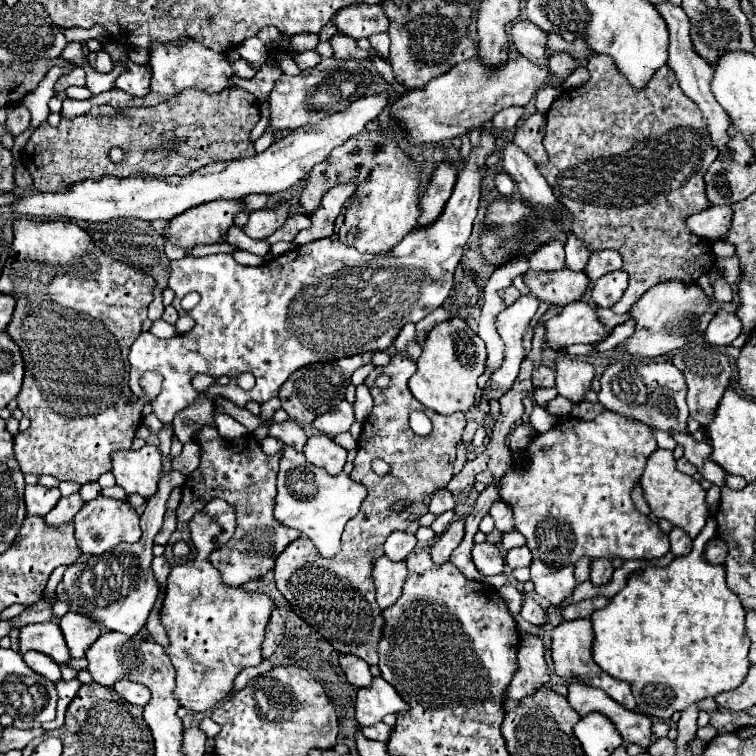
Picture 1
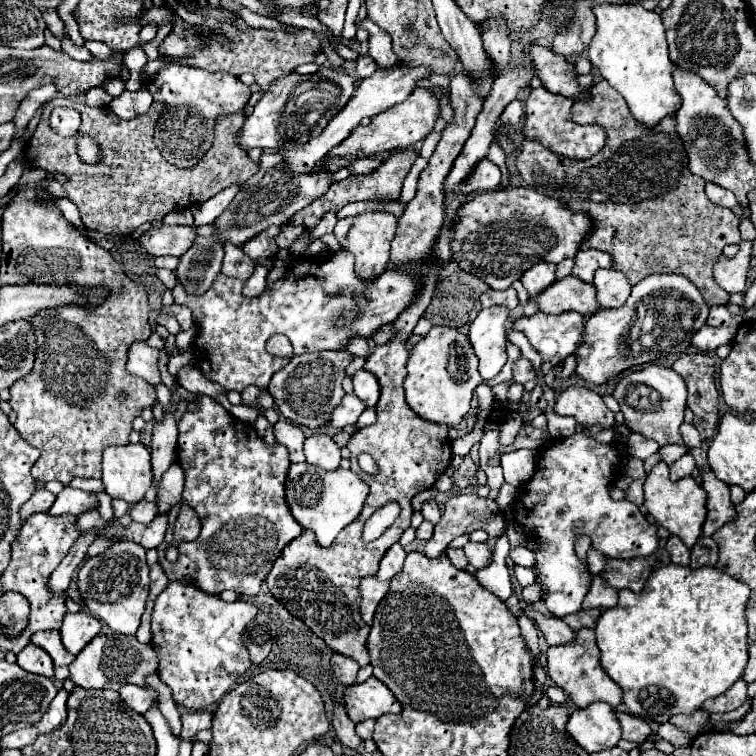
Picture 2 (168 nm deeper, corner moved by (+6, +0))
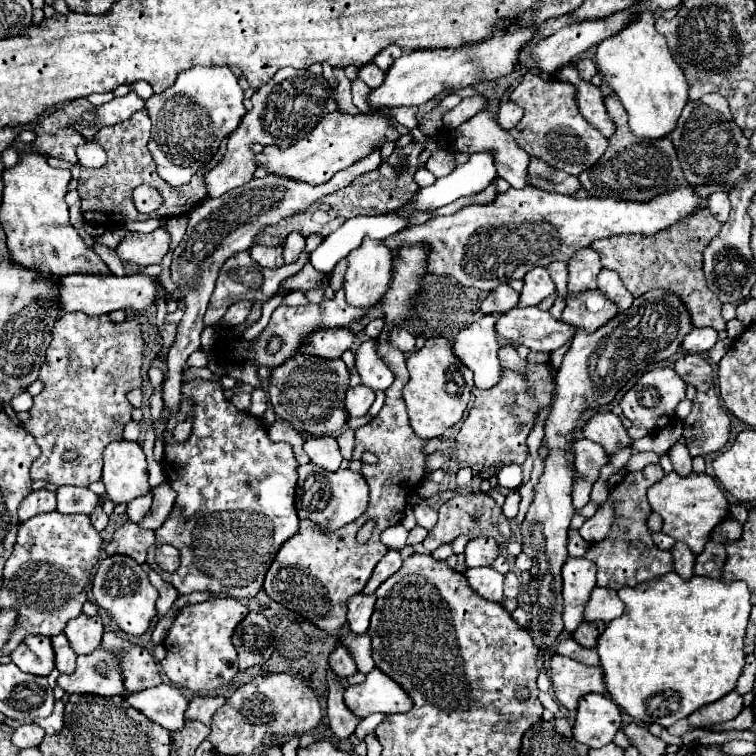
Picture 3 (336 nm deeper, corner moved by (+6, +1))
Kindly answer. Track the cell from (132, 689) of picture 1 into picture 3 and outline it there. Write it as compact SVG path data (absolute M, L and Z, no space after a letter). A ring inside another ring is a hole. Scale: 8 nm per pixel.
M162 683L152 689L144 689L126 697L128 705L138 709L150 721L162 725L170 733L182 731L184 727L184 711L188 707L188 699L168 683Z

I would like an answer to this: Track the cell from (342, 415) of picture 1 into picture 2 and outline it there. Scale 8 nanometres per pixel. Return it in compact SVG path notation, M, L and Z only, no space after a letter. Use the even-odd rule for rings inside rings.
M346 394L342 398L342 402L336 406L336 410L332 412L332 420L330 424L334 428L344 428L348 424L356 424L358 416L366 410L366 404L356 396L356 394Z

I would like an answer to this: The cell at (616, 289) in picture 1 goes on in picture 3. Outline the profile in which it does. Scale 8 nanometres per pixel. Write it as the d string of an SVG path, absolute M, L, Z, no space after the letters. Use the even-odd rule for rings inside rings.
M602 269L600 275L598 275L598 289L620 309L620 311L626 311L634 297L630 295L630 291L624 287L620 275L616 275L616 271L608 271L608 269Z

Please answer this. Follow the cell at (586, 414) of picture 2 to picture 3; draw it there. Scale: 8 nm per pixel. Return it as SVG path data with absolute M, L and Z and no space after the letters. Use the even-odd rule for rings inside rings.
M612 411L596 413L590 421L586 421L586 425L582 427L582 433L586 439L600 443L608 455L614 455L620 447L626 447L632 443L620 417L614 415Z

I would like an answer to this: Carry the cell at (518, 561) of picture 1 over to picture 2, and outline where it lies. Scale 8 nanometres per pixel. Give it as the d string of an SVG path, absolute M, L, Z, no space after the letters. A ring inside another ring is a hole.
M514 548L510 550L510 558L514 564L524 566L524 568L534 568L534 552L530 552L528 548Z

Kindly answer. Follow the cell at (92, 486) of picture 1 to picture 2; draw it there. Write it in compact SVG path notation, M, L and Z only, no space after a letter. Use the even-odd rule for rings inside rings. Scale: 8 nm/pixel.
M106 492L96 494L98 496L98 512L102 512L104 520L112 520L114 512L112 512L112 498Z

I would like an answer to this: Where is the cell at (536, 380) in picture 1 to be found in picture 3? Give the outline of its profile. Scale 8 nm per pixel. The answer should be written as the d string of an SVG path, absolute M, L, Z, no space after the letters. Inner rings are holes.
M512 345L500 347L500 351L498 351L498 357L500 357L500 363L502 363L502 367L506 367L506 369L512 369L512 371L516 371L516 373L520 373L520 375L526 375L526 373L528 373L528 369L526 369L528 361L526 361L526 359L522 359L522 357L516 353L516 349L514 349Z

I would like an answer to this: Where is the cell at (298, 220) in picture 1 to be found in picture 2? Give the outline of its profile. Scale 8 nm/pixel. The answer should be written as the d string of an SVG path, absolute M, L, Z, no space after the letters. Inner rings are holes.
M284 226L282 232L280 232L280 236L278 236L278 246L280 248L290 248L298 240L298 236L302 232L304 232L302 226Z

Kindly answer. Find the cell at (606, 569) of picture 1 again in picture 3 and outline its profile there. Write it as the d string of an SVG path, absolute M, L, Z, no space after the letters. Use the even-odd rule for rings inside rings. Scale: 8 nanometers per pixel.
M594 587L590 593L590 599L584 609L584 619L586 621L612 621L624 613L624 603L620 597L606 589L606 587Z

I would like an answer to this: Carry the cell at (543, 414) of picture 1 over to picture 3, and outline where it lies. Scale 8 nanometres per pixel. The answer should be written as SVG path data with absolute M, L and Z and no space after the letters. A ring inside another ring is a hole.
M534 267L534 271L528 271L524 277L524 289L520 293L520 301L516 307L534 307L540 301L544 301L548 295L556 291L554 281L548 275L546 267Z

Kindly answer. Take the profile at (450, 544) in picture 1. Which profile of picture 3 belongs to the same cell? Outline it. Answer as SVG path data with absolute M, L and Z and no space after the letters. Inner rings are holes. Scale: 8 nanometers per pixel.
M468 493L468 495L456 495L452 499L448 499L440 509L438 509L438 523L434 525L434 529L428 533L428 537L424 539L424 547L428 553L432 553L436 547L454 541L458 535L468 535L470 539L476 537L492 537L498 543L508 543L512 537L510 531L510 521L506 519L506 515L502 513L502 509L494 503L494 499L486 493Z

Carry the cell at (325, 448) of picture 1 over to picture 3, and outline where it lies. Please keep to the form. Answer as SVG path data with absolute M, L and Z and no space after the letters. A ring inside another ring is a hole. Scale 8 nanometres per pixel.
M322 435L322 437L310 437L304 443L304 451L308 453L310 461L326 471L338 471L342 463L342 455L338 449L338 443L334 437Z

